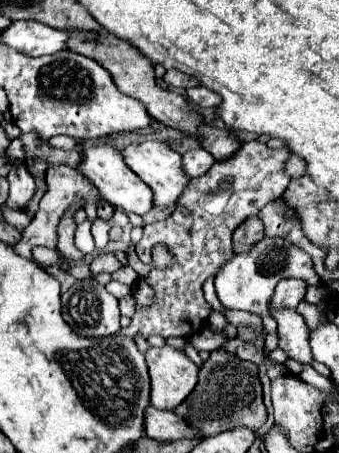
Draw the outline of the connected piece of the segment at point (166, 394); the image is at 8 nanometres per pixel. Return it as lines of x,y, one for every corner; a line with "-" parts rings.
163,345
145,351
151,375
151,405
157,409
175,409
197,385
199,367
185,351

